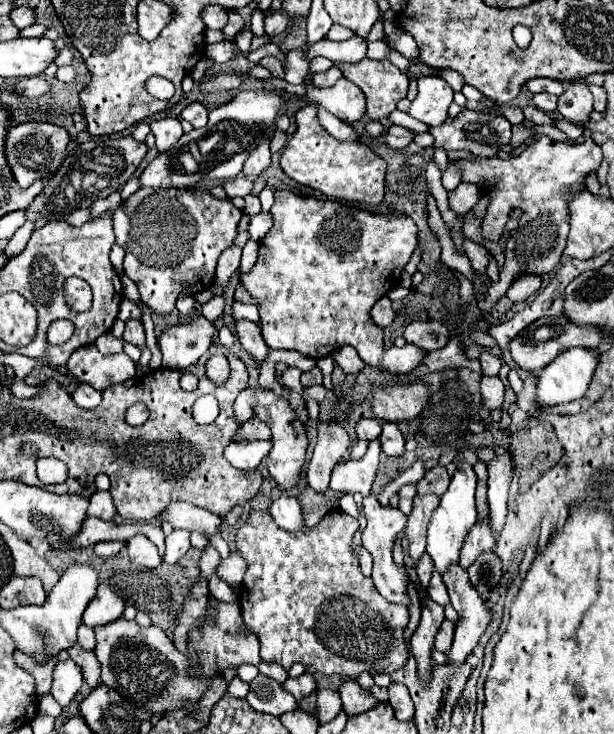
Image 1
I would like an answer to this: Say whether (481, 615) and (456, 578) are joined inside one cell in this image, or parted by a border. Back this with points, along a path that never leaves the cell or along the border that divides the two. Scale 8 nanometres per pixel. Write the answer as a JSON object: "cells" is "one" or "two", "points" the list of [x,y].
{"cells":"one","points":[[468,594]]}

